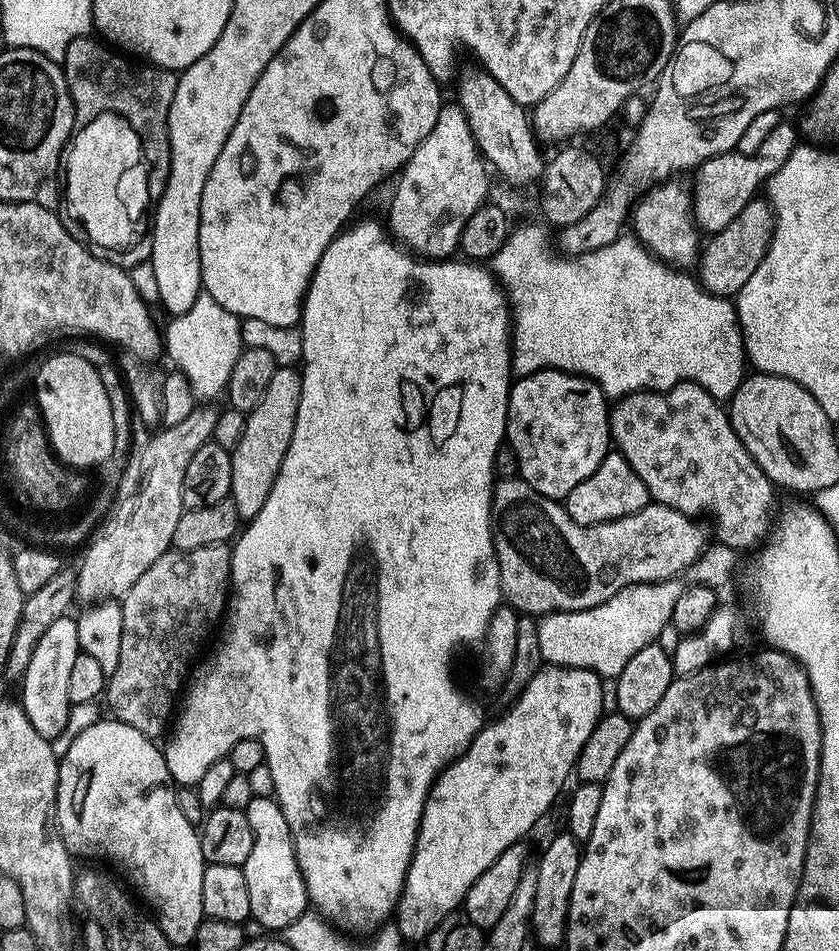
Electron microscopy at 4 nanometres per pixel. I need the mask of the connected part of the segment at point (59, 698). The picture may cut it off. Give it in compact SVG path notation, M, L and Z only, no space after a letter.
M71 615L58 618L58 622L53 622L47 627L42 638L38 638L38 646L34 646L30 666L26 666L26 674L18 688L18 703L24 708L26 718L30 718L30 726L34 726L34 730L38 730L42 738L55 741L56 736L64 736L72 709L72 705L68 703L69 679L74 667L74 658L78 658L80 651L78 626Z

